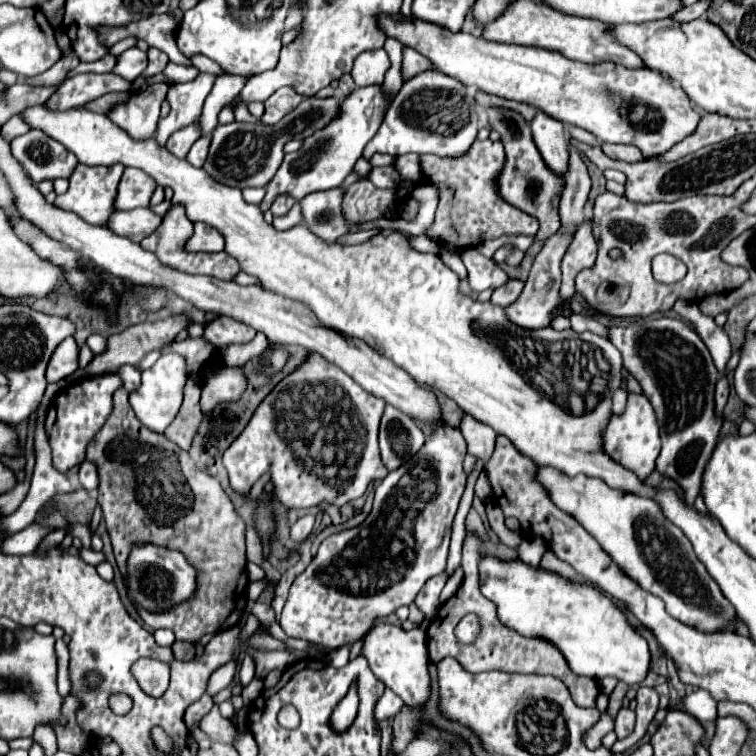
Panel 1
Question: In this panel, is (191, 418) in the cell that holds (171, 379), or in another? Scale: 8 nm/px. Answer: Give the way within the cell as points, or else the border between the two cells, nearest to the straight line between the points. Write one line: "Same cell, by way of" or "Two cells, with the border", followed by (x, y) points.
Two cells, with the border (164, 433), (179, 413), (184, 396), (184, 387), (189, 375)

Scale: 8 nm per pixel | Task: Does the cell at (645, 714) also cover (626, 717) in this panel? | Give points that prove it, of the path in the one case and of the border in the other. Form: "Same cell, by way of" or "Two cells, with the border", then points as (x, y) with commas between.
Two cells, with the border (619, 739), (625, 739), (627, 736), (629, 736), (631, 732), (633, 732), (634, 725), (636, 724), (635, 711)

